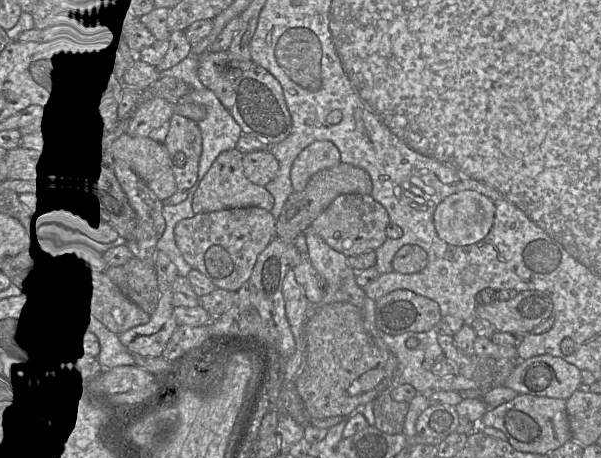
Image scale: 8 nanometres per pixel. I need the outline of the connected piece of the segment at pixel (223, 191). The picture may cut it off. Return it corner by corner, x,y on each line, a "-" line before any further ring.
236,148
222,152
205,174
192,200
194,214
221,211
230,208
260,207
271,211
274,206
273,196
263,187
250,182
244,175
243,154

